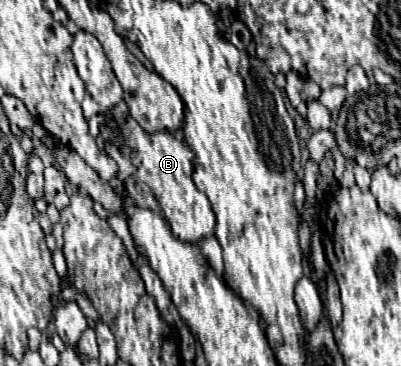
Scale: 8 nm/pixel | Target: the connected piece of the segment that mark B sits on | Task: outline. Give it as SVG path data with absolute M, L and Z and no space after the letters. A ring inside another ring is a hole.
M127 117L127 123L125 123L125 131L127 131L125 141L117 139L117 135L109 131L107 127L101 127L101 131L103 131L103 137L111 139L115 145L121 143L121 145L131 147L129 161L137 165L137 177L151 187L177 239L187 241L187 243L199 243L205 237L213 237L213 225L215 225L213 209L205 193L201 193L193 185L193 179L191 179L193 177L193 151L185 143L177 141L169 131L159 131L159 133L149 135L131 117Z

